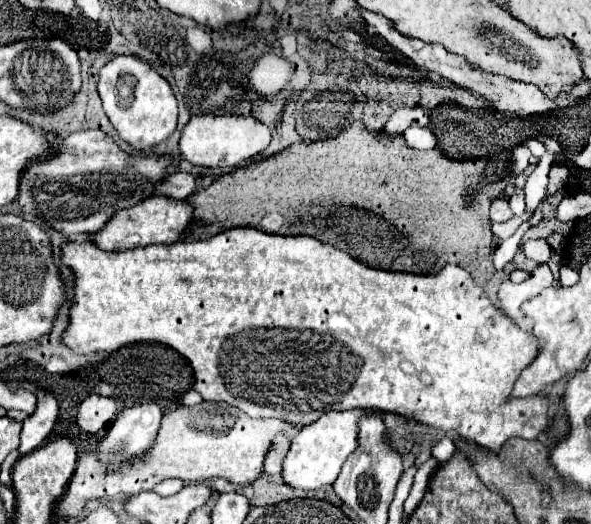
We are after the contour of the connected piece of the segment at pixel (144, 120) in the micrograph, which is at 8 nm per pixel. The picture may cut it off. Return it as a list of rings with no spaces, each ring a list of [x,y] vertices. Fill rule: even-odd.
[[[116,55],[110,59],[98,75],[98,93],[104,103],[104,111],[120,137],[134,149],[148,149],[168,139],[176,129],[178,105],[170,83],[152,65],[136,55]]]

